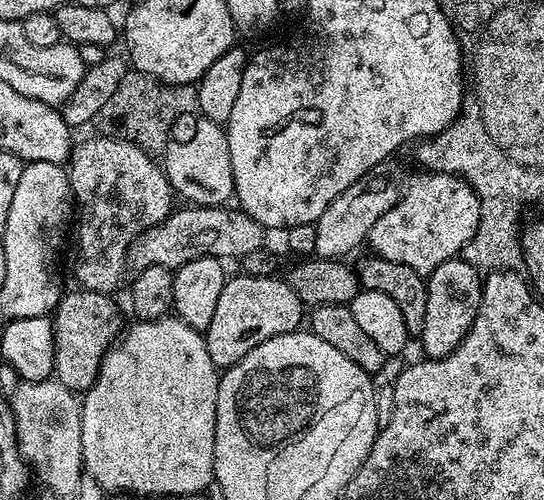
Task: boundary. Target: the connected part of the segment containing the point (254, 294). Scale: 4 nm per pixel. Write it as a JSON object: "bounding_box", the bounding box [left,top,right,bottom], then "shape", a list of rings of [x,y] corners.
{"bounding_box":[203,272,306,368],"shape":[[[241,272],[237,278],[229,277],[225,281],[222,296],[218,296],[218,305],[214,307],[214,317],[203,331],[206,352],[210,352],[210,360],[214,360],[218,368],[233,366],[246,352],[274,336],[301,329],[306,307],[294,288],[290,288],[283,277],[276,277]]]}

